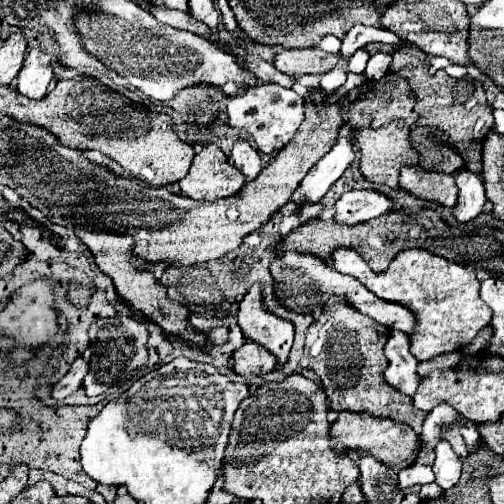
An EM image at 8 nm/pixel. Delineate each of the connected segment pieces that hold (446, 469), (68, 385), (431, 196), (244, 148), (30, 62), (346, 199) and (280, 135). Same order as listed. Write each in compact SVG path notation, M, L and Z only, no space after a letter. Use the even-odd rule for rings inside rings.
M440 441L434 449L436 453L436 459L434 459L434 483L440 487L440 489L450 489L458 483L460 475L462 475L462 463L460 463L460 457L454 453L454 449L450 447L448 441Z
M76 359L70 367L70 371L52 387L52 397L54 399L64 399L76 389L82 387L82 379L88 373L88 363L84 359Z
M402 167L400 187L414 197L434 201L446 209L454 207L458 197L458 187L452 175L420 171L420 167Z
M238 141L234 145L232 155L230 155L230 163L246 177L246 181L256 179L258 171L262 171L260 155L246 141Z
M28 49L24 65L16 79L16 89L28 99L42 99L52 81L50 55L40 49Z
M348 191L334 203L334 221L340 225L358 225L388 213L392 199L376 191Z
M274 83L248 87L244 91L244 95L240 91L238 95L228 99L226 111L228 109L230 109L230 123L236 125L240 131L246 129L246 135L250 135L256 141L258 149L262 153L268 153L268 155L276 155L296 135L300 123L304 121L304 99L296 91L284 89L284 87L274 85ZM242 107L244 107L244 113L248 117L252 117L250 127L242 127Z

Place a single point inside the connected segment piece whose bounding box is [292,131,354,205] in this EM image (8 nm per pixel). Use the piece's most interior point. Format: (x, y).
(314, 186)

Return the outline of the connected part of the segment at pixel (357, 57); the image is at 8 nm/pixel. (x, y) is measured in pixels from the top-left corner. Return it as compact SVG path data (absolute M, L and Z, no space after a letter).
M366 47L358 49L358 51L350 57L350 61L348 61L350 71L352 71L352 73L356 73L356 75L362 75L362 73L364 73L364 69L366 69L366 63L368 63L368 59L370 59L370 57L372 57L372 53L370 53Z

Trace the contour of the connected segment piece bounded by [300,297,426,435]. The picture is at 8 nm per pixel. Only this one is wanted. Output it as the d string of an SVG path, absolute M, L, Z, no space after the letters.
M330 297L326 303L328 311L320 313L306 333L302 369L312 369L322 379L322 389L326 391L332 411L352 411L378 415L380 419L392 419L396 423L406 423L414 433L422 433L422 423L426 413L412 405L412 399L392 389L384 381L386 357L382 353L386 339L390 335L388 327L378 325L374 319L360 315L354 307L342 303L338 297Z

